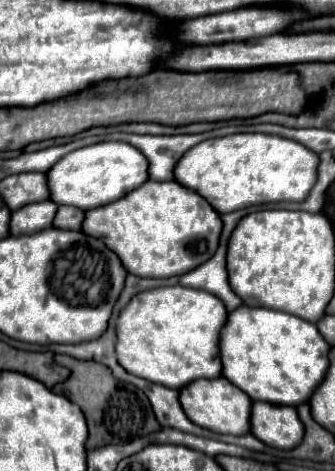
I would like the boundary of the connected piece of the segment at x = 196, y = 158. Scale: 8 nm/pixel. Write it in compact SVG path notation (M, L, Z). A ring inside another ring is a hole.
M238 133L238 135L208 139L188 149L174 167L174 181L184 185L186 189L196 191L214 207L214 211L224 215L236 209L246 209L250 205L306 199L306 195L310 193L310 187L314 187L314 163L318 163L318 155L314 155L312 151L306 151L306 147L302 147L300 143L280 139L278 135Z

